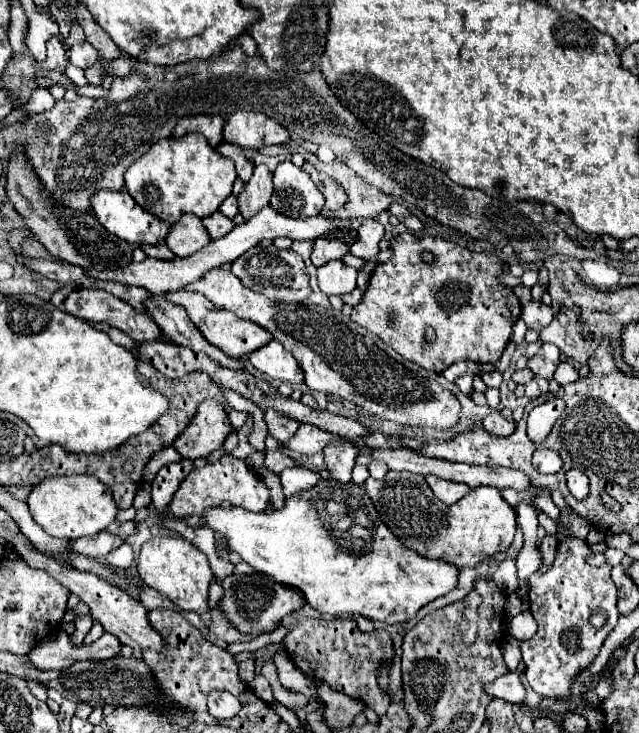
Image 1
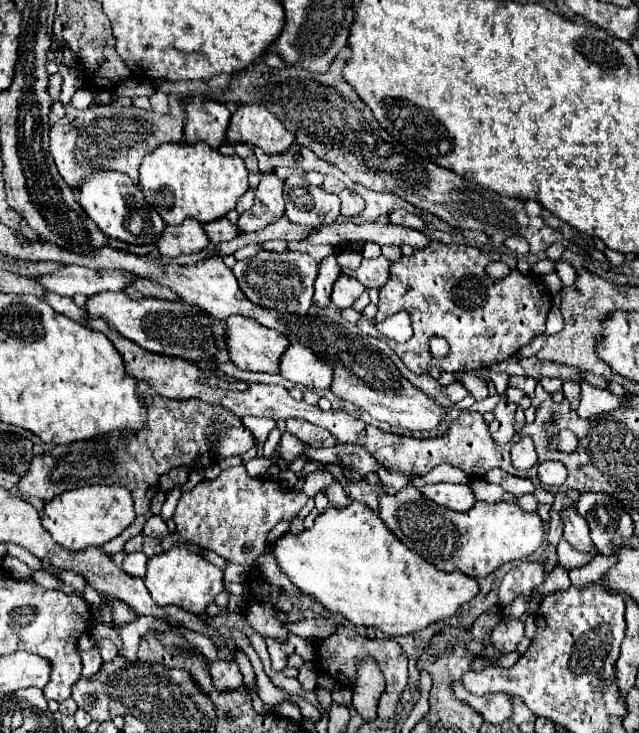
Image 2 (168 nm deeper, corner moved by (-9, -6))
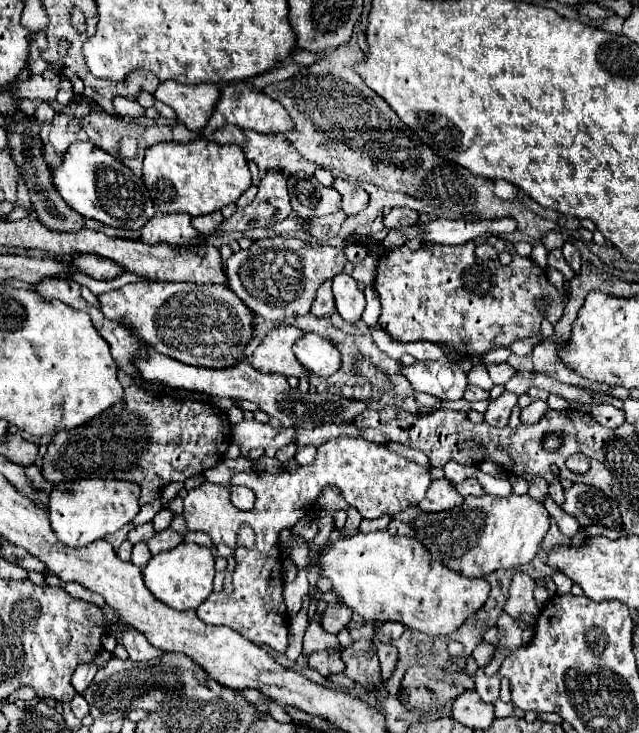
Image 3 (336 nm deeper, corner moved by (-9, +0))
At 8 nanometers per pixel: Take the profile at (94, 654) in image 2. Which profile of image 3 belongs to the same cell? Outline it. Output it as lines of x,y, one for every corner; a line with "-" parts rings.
83,662
81,666
77,666
77,670
73,674
75,690
81,694
89,686
89,682
95,678
95,674
97,674
97,664
95,662

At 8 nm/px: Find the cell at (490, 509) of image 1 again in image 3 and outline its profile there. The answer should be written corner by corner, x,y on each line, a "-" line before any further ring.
491,496
465,498
457,508
443,512
421,512
409,522
415,538
433,554
435,560
457,570
467,578
483,578
499,568
515,568
529,564
549,530
549,512
543,504
525,496

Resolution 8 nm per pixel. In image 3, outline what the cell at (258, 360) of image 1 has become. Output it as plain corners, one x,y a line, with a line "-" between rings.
303,334
295,344
293,352
301,366
321,378
333,376
341,368
341,354
335,344
319,334

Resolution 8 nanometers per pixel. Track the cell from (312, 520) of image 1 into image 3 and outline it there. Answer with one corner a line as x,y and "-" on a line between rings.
357,530
351,536
339,536
315,554
313,564
321,568
321,578
331,580
331,590
341,598
341,602
349,606
355,614
359,614
363,620
401,622
429,636
451,634
465,622
467,616
471,616
485,604
491,590
485,578
465,578
459,572
449,570
441,562
435,562
427,554
425,546
421,546
421,542
417,542
415,538
391,536
387,530
377,530
369,534

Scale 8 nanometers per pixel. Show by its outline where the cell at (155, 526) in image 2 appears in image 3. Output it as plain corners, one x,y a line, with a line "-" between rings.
145,522
145,524
135,526
135,528
131,528
131,530
129,530
129,542
131,542
131,544
137,544
137,542
147,542
153,534
155,534
153,522

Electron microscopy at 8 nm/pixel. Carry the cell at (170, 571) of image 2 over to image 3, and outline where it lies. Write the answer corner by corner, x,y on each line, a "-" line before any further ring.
179,544
173,550
151,556
147,566
143,568
145,586
153,592
157,600
175,608
189,610
197,608
211,592
213,592
213,576
215,576
215,558
209,548
199,544

